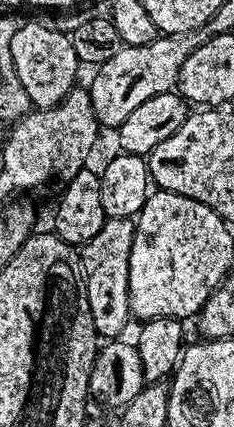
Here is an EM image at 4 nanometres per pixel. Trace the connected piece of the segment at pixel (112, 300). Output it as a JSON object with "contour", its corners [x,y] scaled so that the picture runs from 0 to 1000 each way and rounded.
{"contour":[[[453,513],[440,536],[406,546],[342,590],[372,705],[389,714],[397,759],[419,787],[500,789],[560,747],[551,731],[551,614],[560,564],[577,555],[568,513]]]}

